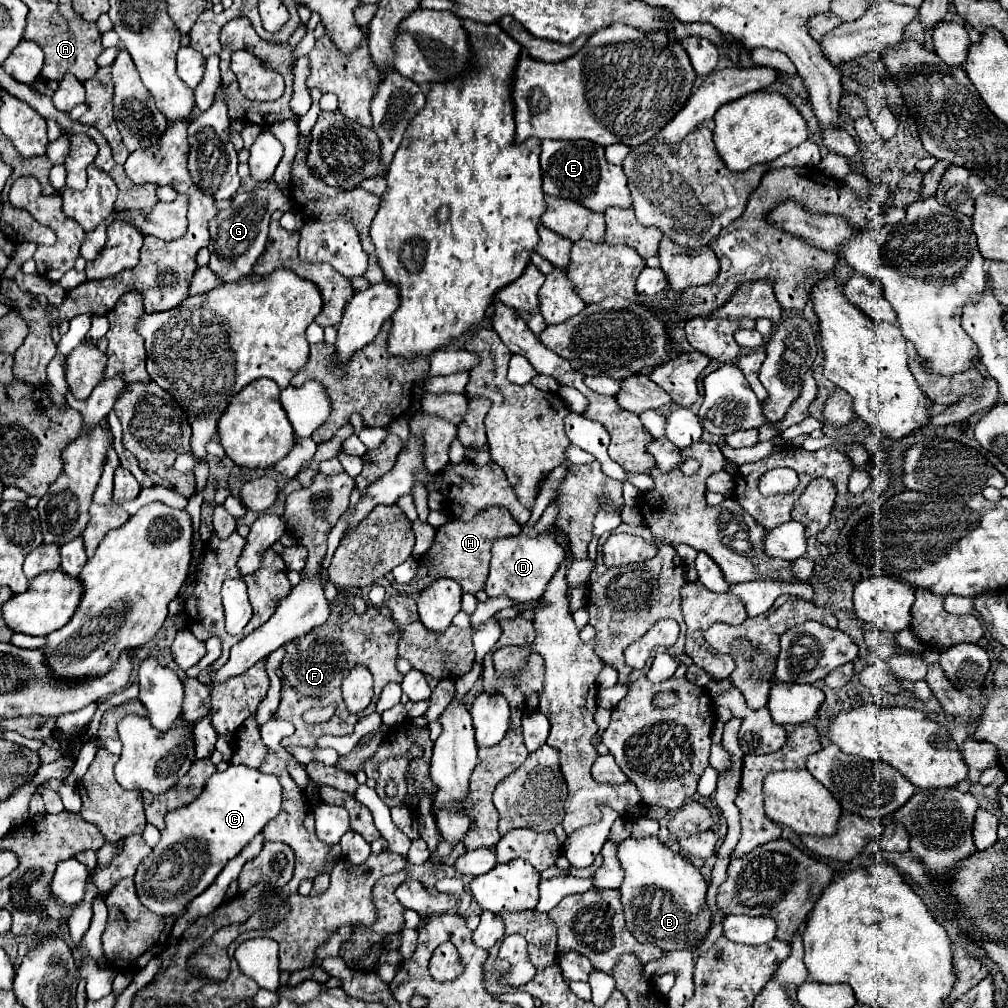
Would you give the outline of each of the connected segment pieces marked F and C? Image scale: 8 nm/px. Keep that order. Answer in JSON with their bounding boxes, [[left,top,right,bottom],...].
[[273,602,403,750],[135,764,283,916]]

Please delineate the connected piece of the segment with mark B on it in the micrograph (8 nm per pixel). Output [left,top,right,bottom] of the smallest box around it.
[617,836,707,952]

